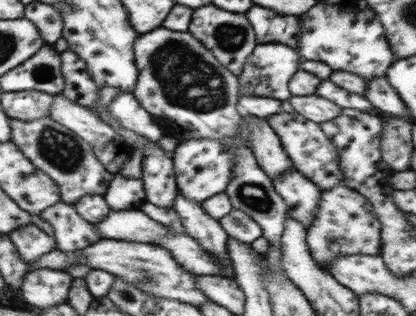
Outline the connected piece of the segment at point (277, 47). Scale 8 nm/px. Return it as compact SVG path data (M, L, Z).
M279 43L258 44L251 52L243 67L243 73L239 79L239 91L241 95L257 95L278 100L288 100L292 93L288 83L291 77L300 69L301 60L294 49Z

